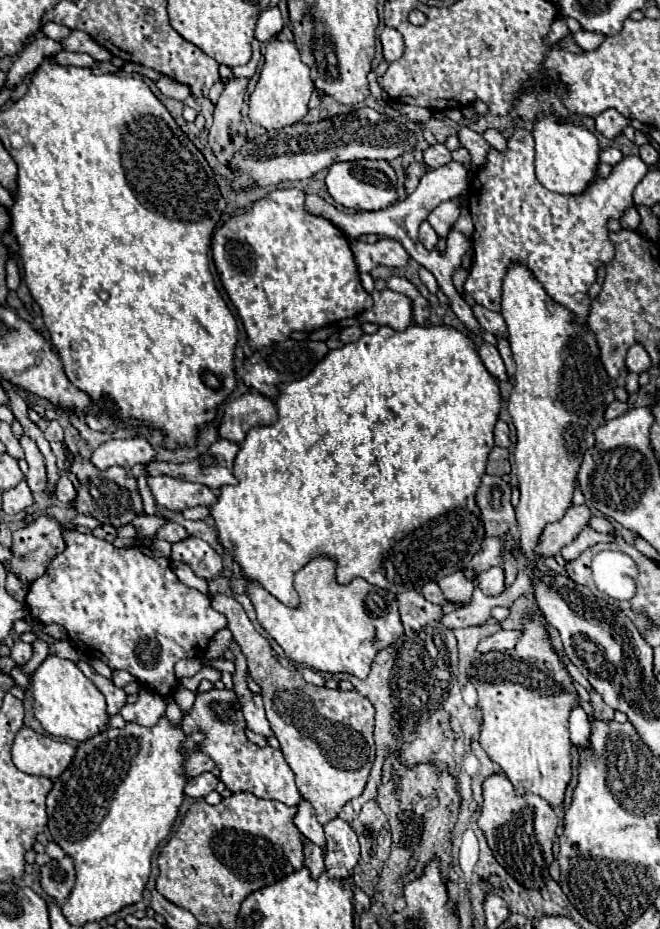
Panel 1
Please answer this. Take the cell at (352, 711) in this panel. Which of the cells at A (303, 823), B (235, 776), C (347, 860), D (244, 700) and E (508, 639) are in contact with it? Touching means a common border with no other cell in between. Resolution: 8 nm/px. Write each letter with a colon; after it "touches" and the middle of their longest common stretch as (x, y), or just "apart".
A: touches (313, 810)
B: touches (293, 773)
C: touches (329, 820)
D: touches (265, 714)
E: apart

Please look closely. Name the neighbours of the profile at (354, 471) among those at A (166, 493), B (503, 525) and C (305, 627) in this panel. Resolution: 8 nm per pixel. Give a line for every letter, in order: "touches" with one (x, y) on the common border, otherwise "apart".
A: touches (216, 501)
B: touches (479, 507)
C: touches (335, 579)

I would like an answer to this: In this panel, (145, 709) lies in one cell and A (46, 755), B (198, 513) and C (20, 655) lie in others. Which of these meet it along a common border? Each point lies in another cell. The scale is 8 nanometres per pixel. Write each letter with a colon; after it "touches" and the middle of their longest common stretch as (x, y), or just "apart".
A: apart
B: apart
C: apart

